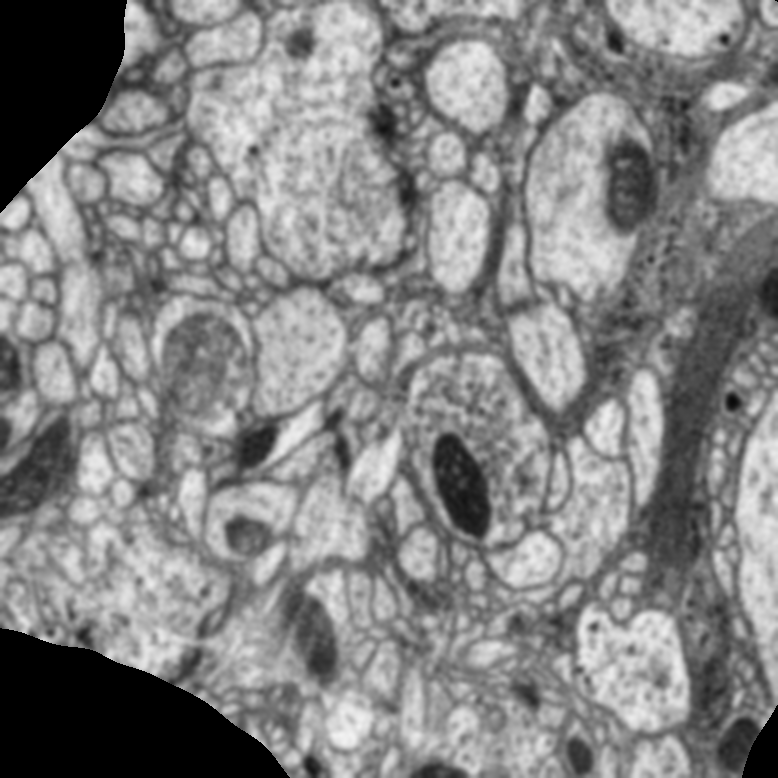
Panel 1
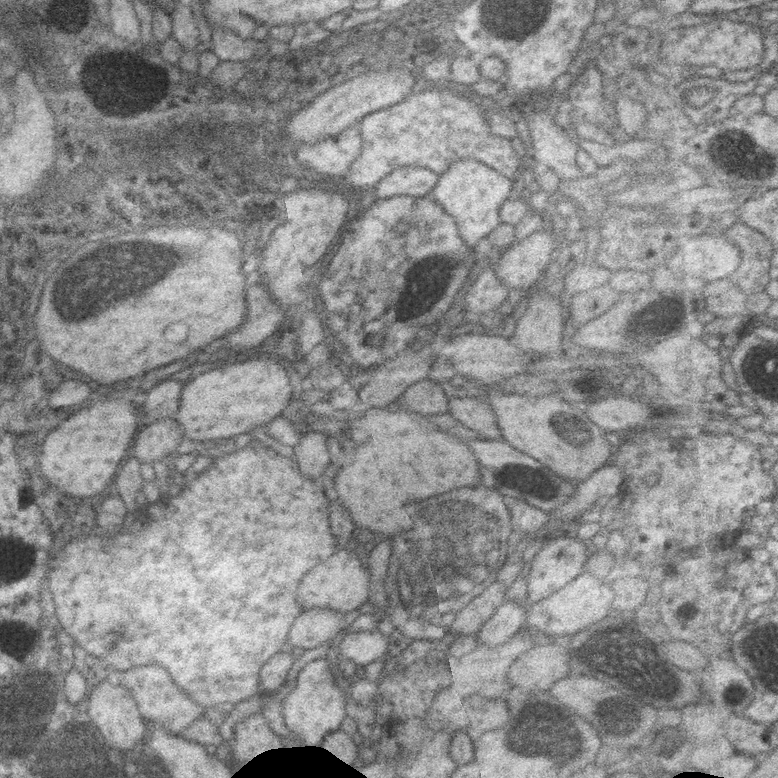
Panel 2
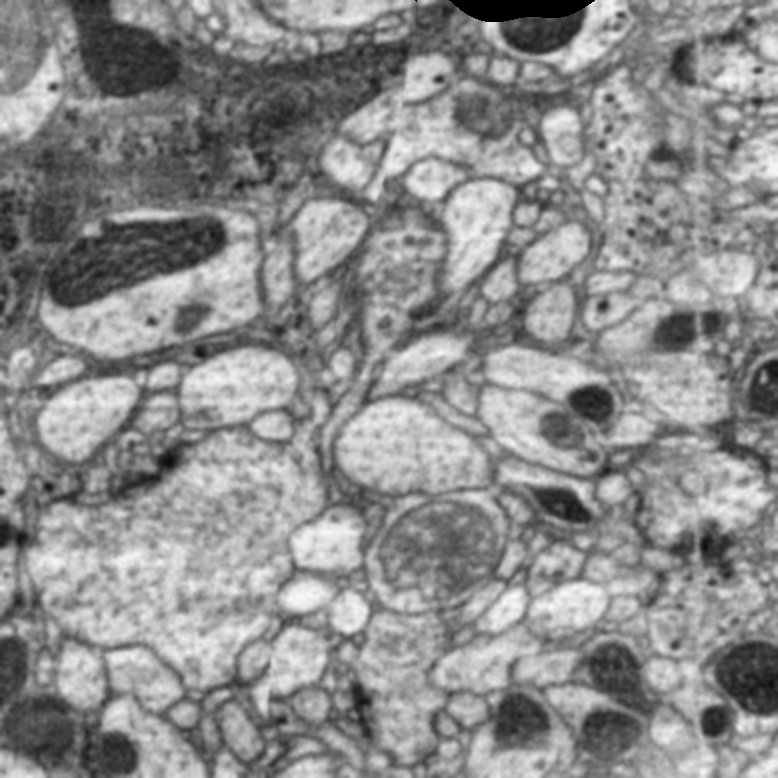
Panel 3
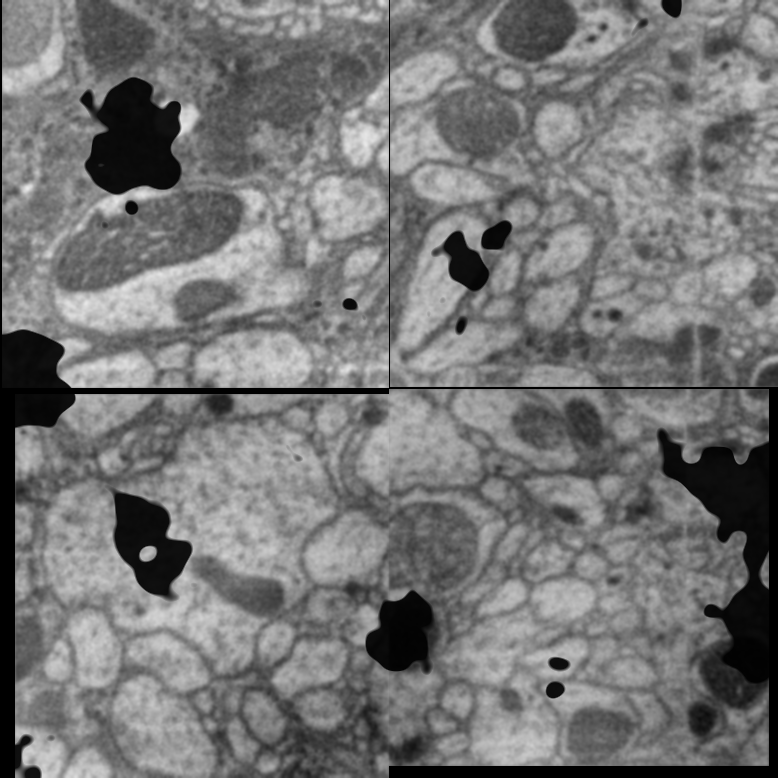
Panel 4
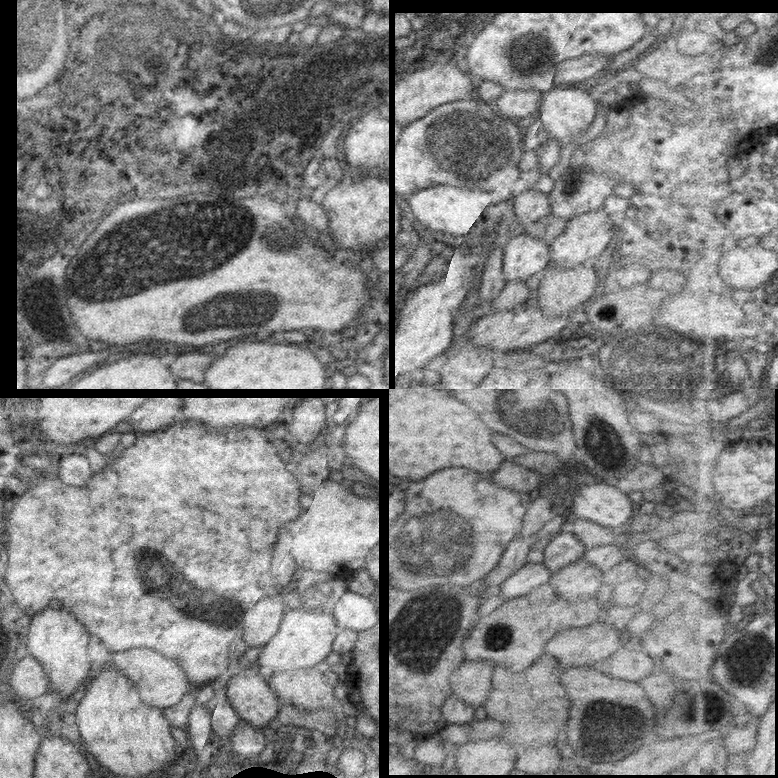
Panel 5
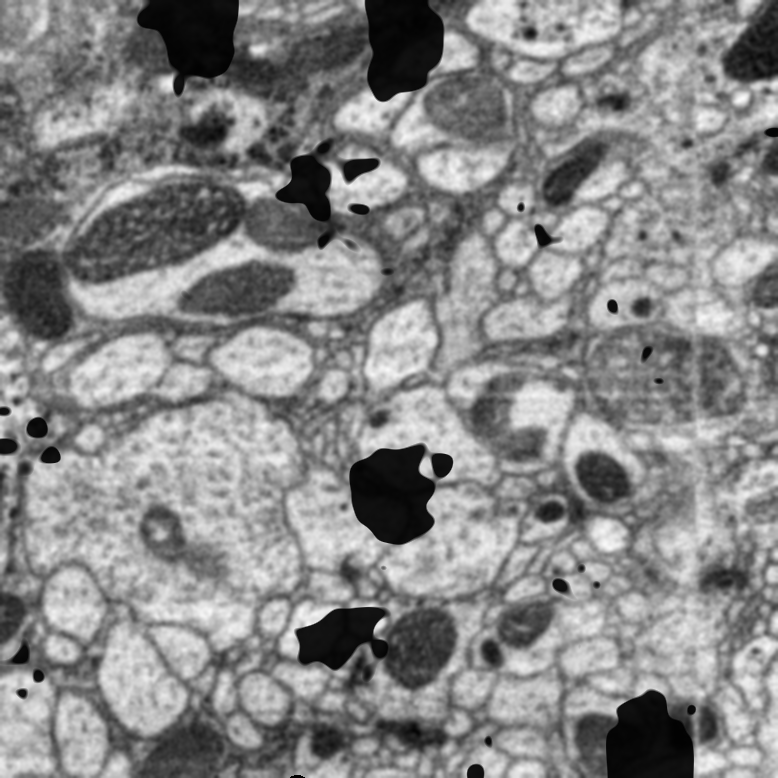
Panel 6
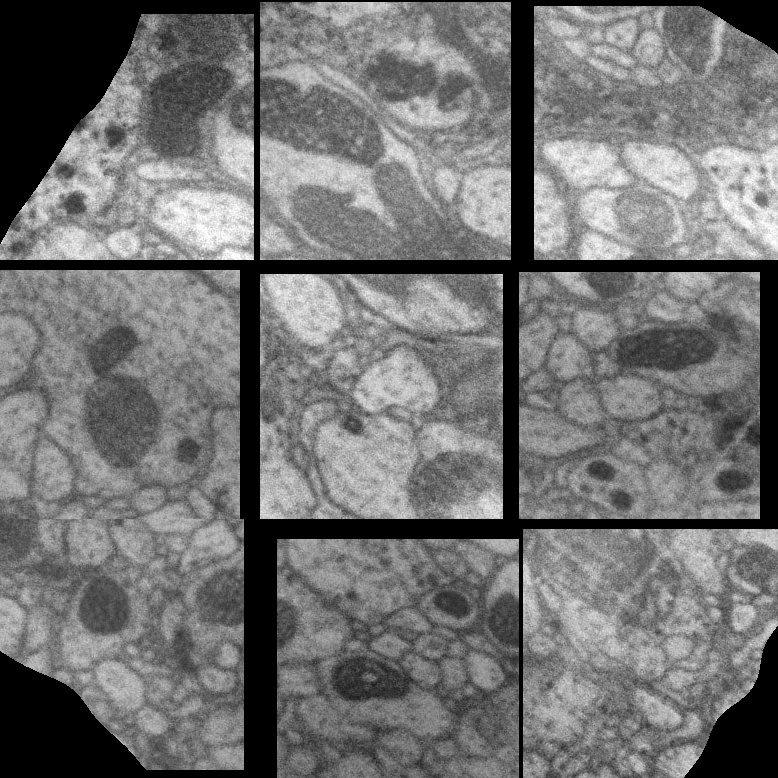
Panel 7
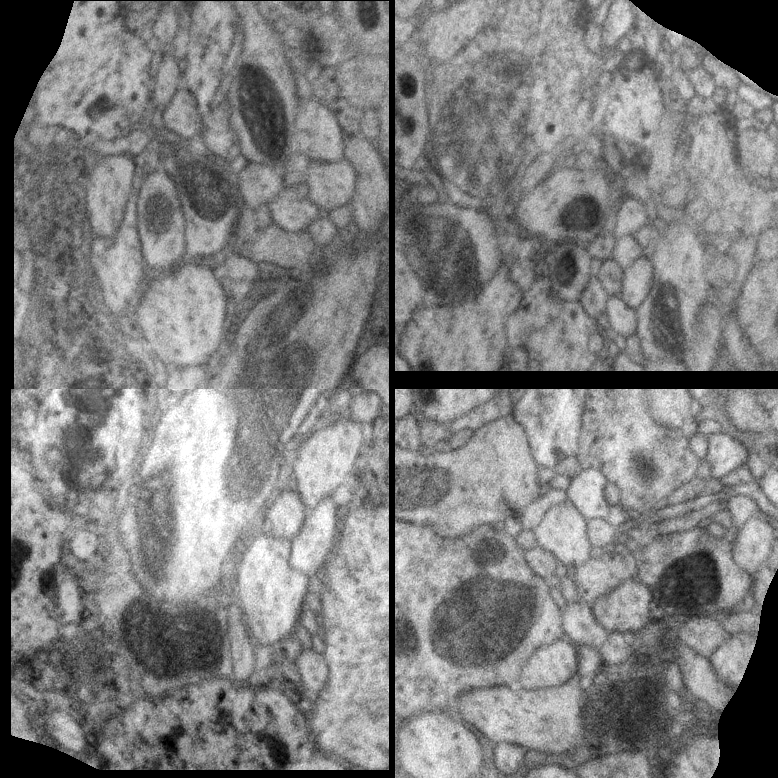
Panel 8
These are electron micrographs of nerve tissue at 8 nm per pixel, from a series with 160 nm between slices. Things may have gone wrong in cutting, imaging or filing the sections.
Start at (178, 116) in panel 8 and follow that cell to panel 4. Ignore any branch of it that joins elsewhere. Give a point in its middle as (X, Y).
(556, 127)

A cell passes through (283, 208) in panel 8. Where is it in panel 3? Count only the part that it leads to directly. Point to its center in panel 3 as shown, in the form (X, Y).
(498, 285)

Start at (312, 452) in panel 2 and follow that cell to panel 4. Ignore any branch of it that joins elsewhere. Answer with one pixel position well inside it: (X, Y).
(333, 415)

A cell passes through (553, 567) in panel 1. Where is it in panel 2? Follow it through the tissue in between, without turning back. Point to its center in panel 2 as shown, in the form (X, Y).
(471, 192)

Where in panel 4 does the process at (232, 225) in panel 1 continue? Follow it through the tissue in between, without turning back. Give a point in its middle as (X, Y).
(346, 555)

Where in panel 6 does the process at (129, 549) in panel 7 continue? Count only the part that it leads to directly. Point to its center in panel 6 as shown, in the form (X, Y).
(306, 682)

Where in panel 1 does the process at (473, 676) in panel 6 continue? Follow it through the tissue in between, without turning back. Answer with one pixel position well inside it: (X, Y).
(36, 321)

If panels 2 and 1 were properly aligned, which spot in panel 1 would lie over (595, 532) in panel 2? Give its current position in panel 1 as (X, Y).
(158, 510)

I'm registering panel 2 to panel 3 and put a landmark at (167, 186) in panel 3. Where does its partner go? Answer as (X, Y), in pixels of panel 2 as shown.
(158, 200)

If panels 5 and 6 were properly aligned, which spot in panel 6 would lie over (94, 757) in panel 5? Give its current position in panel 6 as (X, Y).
(112, 734)

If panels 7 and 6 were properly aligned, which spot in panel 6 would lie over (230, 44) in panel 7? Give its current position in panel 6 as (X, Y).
(43, 209)

